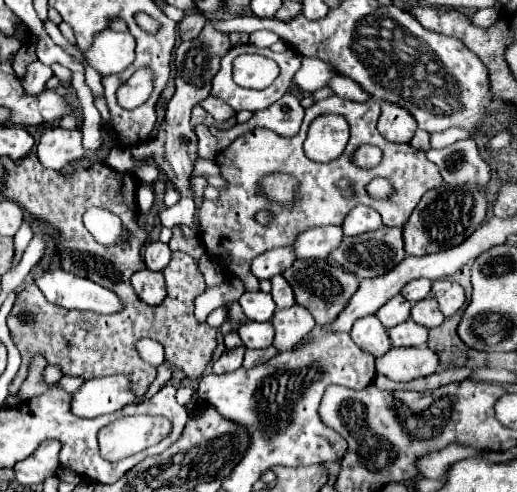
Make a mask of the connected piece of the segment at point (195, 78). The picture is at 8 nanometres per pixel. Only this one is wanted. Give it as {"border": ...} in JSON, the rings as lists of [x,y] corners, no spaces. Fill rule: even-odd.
{"border":[[[206,23],[206,27],[202,29],[202,33],[196,39],[180,43],[180,47],[176,49],[176,57],[174,57],[176,91],[174,91],[172,99],[166,105],[166,115],[164,115],[164,121],[158,127],[158,135],[156,135],[156,139],[152,143],[140,143],[140,145],[136,145],[132,149],[134,157],[154,159],[164,169],[168,179],[176,185],[176,189],[182,195],[190,195],[188,181],[190,181],[192,165],[198,159],[198,153],[196,153],[196,141],[198,139],[196,139],[196,135],[192,133],[192,127],[190,127],[190,113],[192,113],[194,105],[198,105],[200,101],[204,101],[210,95],[212,79],[220,69],[220,59],[224,57],[224,53],[230,47],[232,45],[230,45],[228,35],[222,35],[220,31],[216,31],[208,23]]]}

